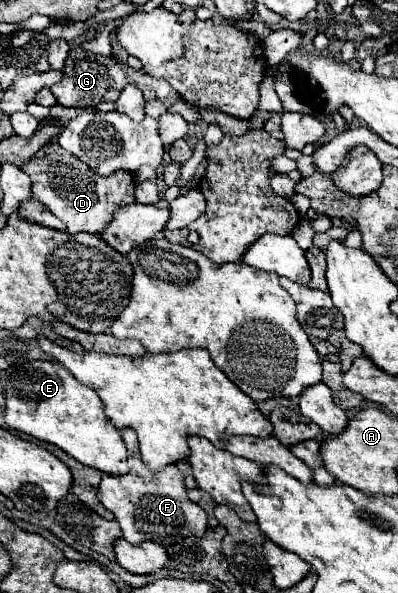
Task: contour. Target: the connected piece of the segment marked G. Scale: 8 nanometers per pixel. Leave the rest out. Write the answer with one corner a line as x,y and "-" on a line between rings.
72,46
72,60
70,66
64,66
64,76
58,84
50,86
52,94
56,96
58,104
62,106
76,106
76,108
92,108
102,100
116,102
122,88
128,84
126,78
126,64
116,62
110,56
102,56
90,50
84,50
80,46

